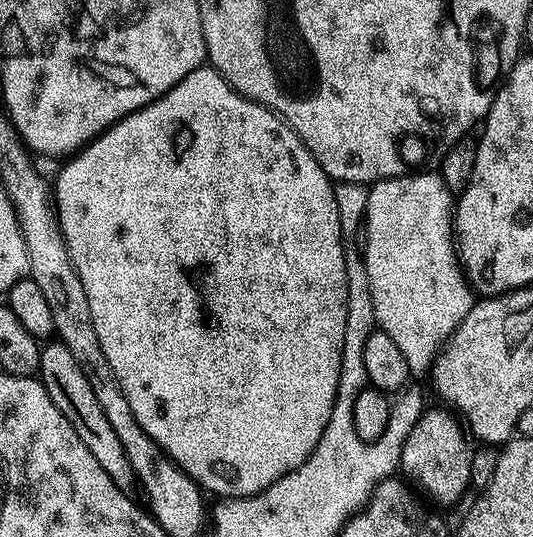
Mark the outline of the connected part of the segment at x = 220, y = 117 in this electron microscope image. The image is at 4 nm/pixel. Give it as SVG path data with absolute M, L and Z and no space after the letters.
M201 67L190 71L186 79L182 79L170 91L166 91L158 99L154 99L146 107L126 115L105 133L95 137L85 145L79 153L63 162L64 170L54 177L54 204L60 218L60 230L68 248L70 259L74 263L74 271L78 271L78 279L82 279L82 287L86 287L86 300L90 303L90 319L94 319L94 331L98 335L98 343L102 343L102 352L110 363L110 371L114 371L116 381L122 387L122 395L126 395L126 403L130 403L130 411L134 411L134 419L138 419L138 427L154 439L156 446L174 462L189 479L195 481L201 490L209 494L217 493L220 499L229 497L249 497L270 487L282 475L294 471L318 447L318 439L322 439L322 431L326 431L326 423L334 411L336 392L338 391L338 375L342 367L342 339L346 339L346 259L344 258L345 239L338 223L338 199L336 185L332 178L322 171L322 167L310 155L308 148L298 139L298 135L276 113L271 113L265 105L246 99L242 94L235 93L226 83L226 79L216 69Z

